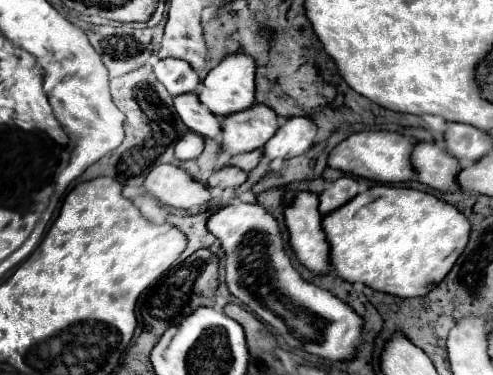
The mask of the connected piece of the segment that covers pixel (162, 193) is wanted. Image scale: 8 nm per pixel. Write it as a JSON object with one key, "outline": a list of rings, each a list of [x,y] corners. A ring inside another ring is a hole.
{"outline":[[[175,165],[155,167],[145,177],[143,189],[157,197],[163,205],[175,209],[193,209],[205,205],[211,199],[207,187],[193,181],[185,171]]]}

